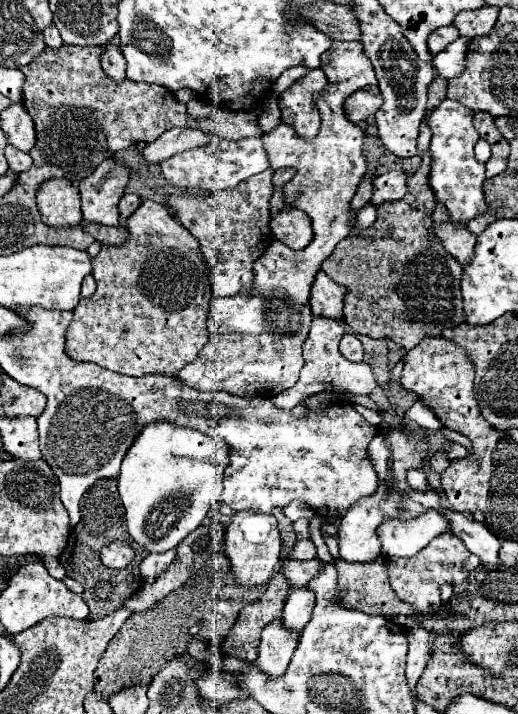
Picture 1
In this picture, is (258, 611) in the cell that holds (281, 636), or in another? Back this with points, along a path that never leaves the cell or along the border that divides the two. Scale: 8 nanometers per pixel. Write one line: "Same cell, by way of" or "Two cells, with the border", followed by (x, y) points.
Two cells, with the border (254, 662), (258, 658), (258, 649), (264, 627), (276, 619), (276, 617), (282, 616)

